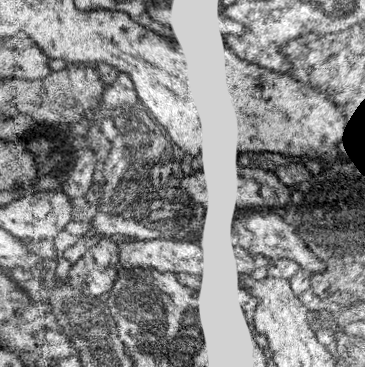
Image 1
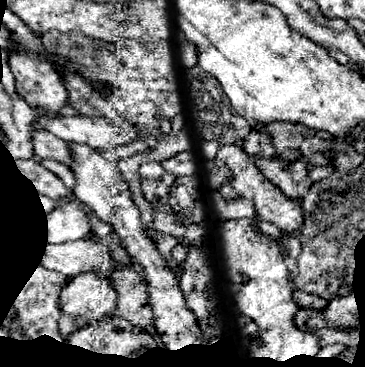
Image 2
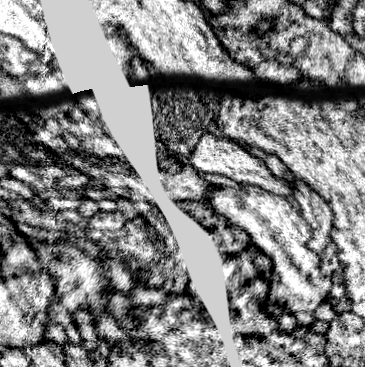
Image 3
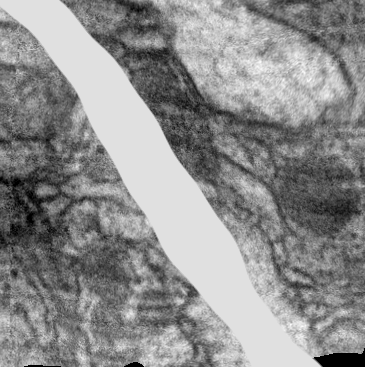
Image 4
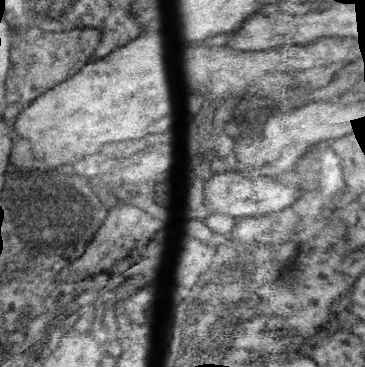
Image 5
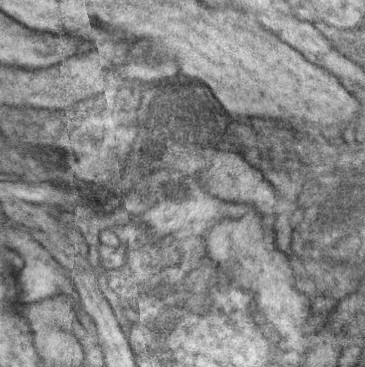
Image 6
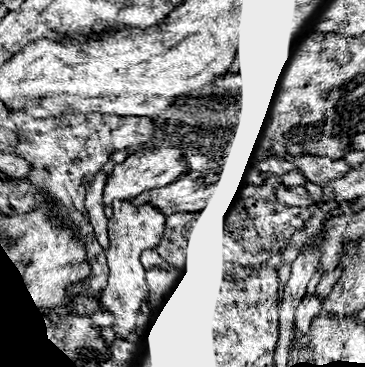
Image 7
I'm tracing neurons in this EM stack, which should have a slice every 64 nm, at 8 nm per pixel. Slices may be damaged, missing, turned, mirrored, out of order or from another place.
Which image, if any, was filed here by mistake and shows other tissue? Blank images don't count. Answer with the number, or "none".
none

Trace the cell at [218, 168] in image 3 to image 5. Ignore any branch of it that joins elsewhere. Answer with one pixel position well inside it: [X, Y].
[126, 229]

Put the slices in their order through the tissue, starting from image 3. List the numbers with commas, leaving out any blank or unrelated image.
3, 7, 6, 2, 4, 1, 5

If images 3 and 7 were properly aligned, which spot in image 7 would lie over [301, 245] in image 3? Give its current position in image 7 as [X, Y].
[115, 242]

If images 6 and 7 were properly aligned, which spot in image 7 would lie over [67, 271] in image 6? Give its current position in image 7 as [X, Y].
[354, 216]

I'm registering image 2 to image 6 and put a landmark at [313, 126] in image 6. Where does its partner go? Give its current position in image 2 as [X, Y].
[323, 122]

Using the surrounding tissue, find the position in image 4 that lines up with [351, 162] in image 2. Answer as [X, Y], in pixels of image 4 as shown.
[308, 154]

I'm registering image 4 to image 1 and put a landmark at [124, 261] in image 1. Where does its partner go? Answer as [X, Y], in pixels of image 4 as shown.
[105, 230]

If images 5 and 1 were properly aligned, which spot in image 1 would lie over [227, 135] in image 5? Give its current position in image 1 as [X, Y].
[76, 165]

